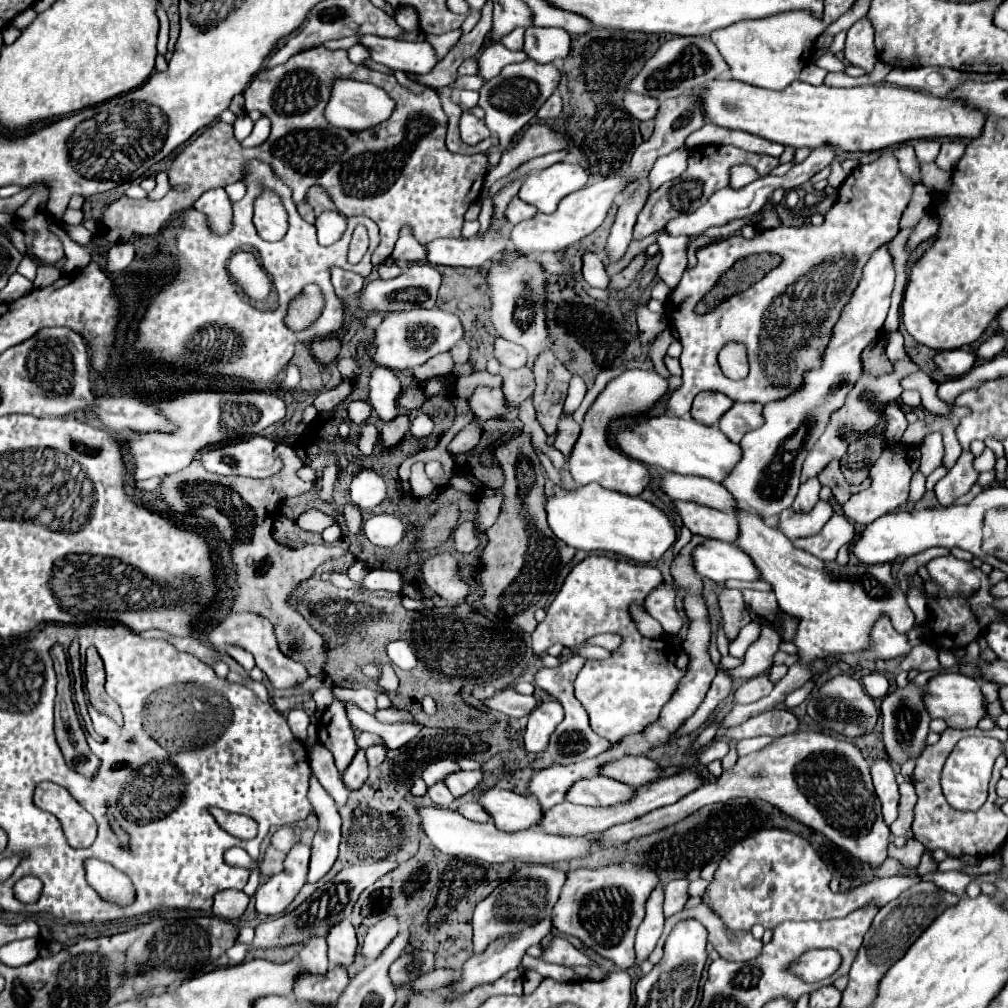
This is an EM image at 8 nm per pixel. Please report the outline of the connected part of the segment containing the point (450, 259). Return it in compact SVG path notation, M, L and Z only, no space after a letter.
M517 179L509 185L505 185L501 191L497 191L493 195L493 207L495 207L495 213L493 213L493 219L491 219L491 227L485 231L485 233L477 233L469 239L435 239L427 245L427 261L431 265L449 265L449 267L479 267L483 265L485 261L497 257L497 253L501 253L507 245L509 245L509 227L507 227L507 217L505 217L505 209L509 205L509 201L513 197L517 197L519 193L519 187L521 187L521 181L523 179Z

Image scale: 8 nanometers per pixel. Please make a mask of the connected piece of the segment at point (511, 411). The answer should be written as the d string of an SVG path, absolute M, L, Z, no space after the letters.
M477 387L469 401L471 401L473 413L481 421L495 419L495 417L499 417L499 419L513 419L513 417L517 417L517 411L519 411L519 407L511 407L505 401L505 395L501 393L501 389Z

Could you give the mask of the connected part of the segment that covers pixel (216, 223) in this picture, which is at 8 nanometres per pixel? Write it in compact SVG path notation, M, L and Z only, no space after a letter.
M209 189L197 201L195 209L209 217L209 225L215 233L227 233L231 229L231 201L225 189Z

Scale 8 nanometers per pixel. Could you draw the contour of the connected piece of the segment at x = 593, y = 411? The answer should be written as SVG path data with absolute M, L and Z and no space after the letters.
M625 369L621 375L611 379L583 417L581 435L575 441L571 455L569 455L569 471L573 479L579 485L599 483L601 487L611 489L611 491L619 491L625 495L641 495L653 481L649 467L623 455L621 449L613 447L607 441L607 429L617 419L633 419L633 417L647 413L667 393L669 393L667 379L661 377L653 369Z

